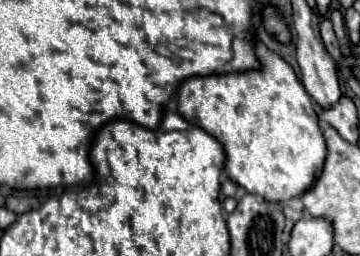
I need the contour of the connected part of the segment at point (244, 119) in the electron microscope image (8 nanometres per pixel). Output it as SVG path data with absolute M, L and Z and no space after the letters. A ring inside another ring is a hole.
M262 41L256 47L256 55L262 63L262 69L258 71L186 79L178 87L178 113L186 121L210 133L224 147L224 171L236 185L244 187L248 193L264 197L266 201L284 203L306 193L306 189L310 189L310 185L314 185L320 177L326 161L326 141L322 137L312 99L296 79L294 69Z

